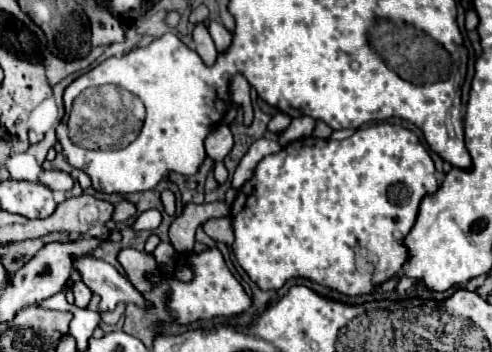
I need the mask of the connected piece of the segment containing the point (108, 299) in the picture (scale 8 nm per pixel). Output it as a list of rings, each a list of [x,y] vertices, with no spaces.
[[[78,258],[74,268],[80,270],[82,282],[102,298],[100,310],[112,310],[118,302],[132,302],[144,306],[144,298],[112,264],[96,258]]]

